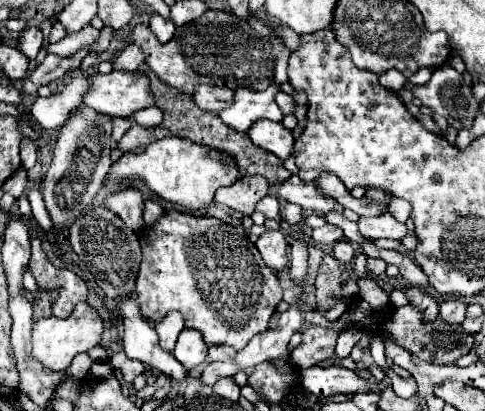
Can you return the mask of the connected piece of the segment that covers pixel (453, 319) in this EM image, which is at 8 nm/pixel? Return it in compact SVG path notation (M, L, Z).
M449 300L439 304L439 318L445 320L447 324L461 324L465 320L465 304L459 300Z

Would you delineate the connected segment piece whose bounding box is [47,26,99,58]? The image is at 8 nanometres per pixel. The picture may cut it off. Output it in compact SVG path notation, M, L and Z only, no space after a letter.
M87 26L85 30L67 34L67 36L65 36L61 42L57 42L57 44L49 44L49 46L47 46L47 52L49 52L49 54L57 54L57 56L61 56L61 58L69 58L69 56L77 54L81 48L95 44L97 38L99 38L99 30L95 30L93 26Z

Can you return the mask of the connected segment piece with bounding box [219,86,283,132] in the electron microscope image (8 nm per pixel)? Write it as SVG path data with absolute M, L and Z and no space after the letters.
M273 86L263 92L253 92L247 88L237 88L233 96L233 104L219 112L223 124L235 128L237 132L247 132L249 124L259 118L267 118L273 122L281 122L283 114L273 98Z

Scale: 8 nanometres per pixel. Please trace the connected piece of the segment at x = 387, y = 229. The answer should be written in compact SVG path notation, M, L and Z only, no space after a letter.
M385 212L375 218L359 218L359 232L367 240L377 240L377 238L391 238L391 240L401 240L407 234L407 226L397 222L393 214Z

